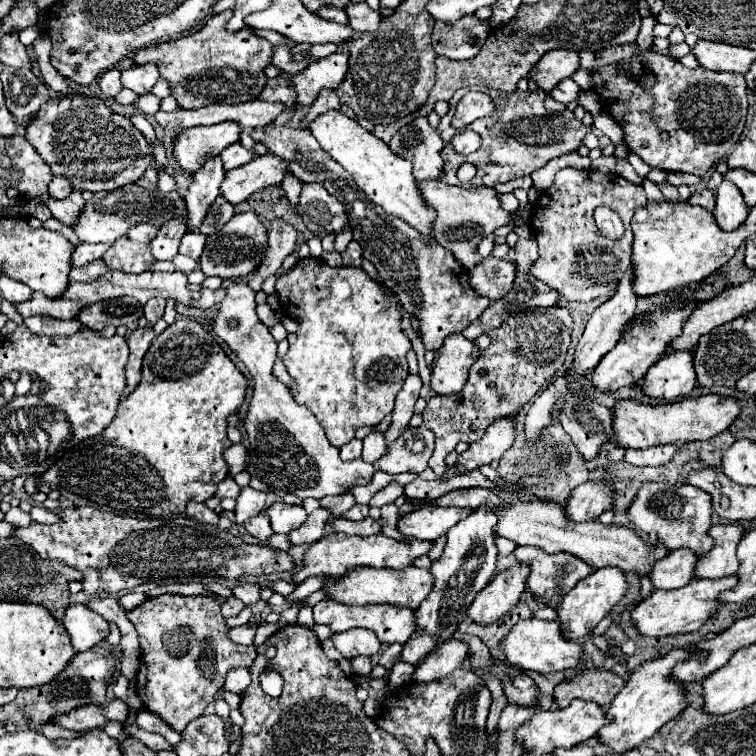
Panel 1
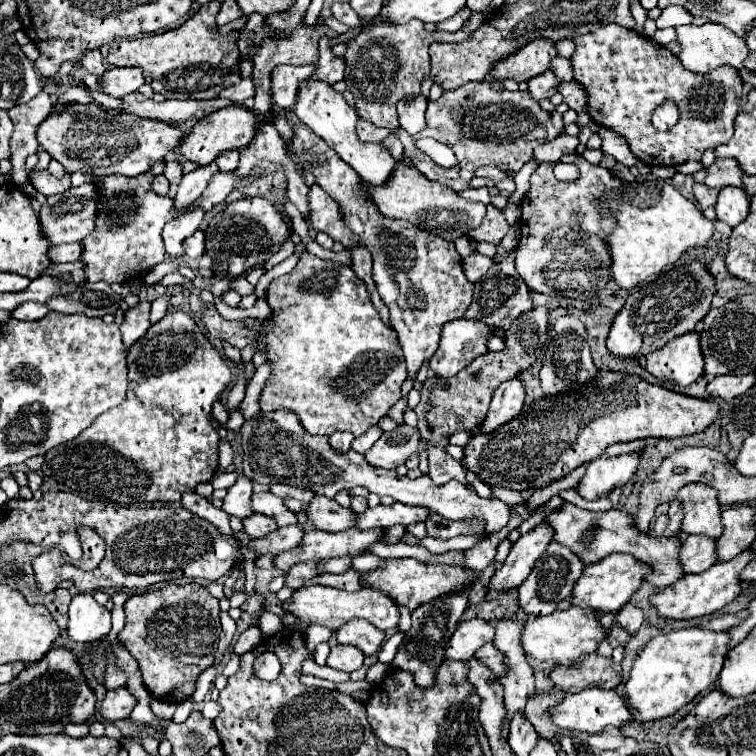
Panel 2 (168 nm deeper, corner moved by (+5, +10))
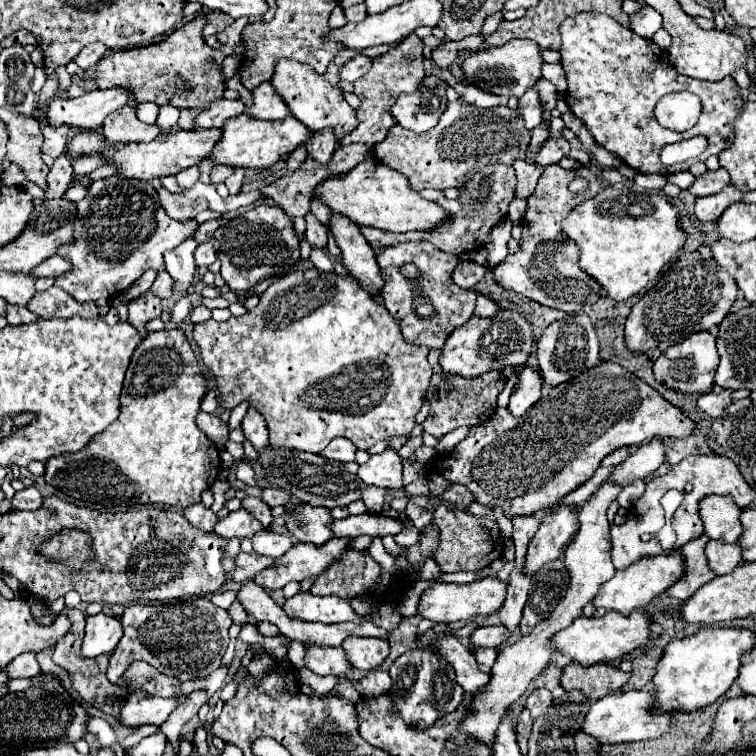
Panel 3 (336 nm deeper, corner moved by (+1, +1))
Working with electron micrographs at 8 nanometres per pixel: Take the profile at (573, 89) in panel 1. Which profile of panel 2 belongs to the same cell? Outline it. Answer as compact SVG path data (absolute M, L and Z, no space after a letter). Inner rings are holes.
M547 70L529 80L529 92L531 92L531 96L535 96L535 100L551 98L553 94L557 94L559 84L561 84L561 80L551 70Z

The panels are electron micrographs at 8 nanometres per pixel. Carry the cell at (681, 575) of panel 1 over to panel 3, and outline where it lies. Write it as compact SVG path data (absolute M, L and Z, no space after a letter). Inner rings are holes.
M709 541L705 547L705 555L709 559L711 569L717 575L731 573L741 561L741 545L739 543L725 543L725 541Z

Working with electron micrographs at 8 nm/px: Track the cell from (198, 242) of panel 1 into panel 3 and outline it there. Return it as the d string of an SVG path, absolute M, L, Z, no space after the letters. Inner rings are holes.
M203 243L203 245L197 247L197 251L195 251L195 261L197 261L199 267L209 267L215 259L217 259L217 257L215 257L215 249L213 249L211 243Z

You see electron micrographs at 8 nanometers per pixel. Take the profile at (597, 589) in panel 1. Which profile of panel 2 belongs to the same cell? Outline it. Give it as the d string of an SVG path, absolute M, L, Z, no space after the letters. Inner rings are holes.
M611 554L605 556L599 562L587 564L583 574L577 578L573 592L571 592L571 604L577 604L585 610L593 610L595 618L601 618L603 614L617 614L621 606L625 606L631 598L631 594L639 588L643 582L643 576L647 574L647 566L639 560L635 560L631 554Z

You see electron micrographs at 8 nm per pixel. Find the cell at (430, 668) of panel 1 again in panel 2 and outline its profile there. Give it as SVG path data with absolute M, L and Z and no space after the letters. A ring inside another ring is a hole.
M479 618L465 620L445 644L445 660L469 660L487 642L493 642L495 628Z

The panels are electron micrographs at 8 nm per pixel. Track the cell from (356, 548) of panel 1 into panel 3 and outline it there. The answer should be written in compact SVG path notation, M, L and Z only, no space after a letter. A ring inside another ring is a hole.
M337 537L329 539L321 547L297 543L289 549L287 555L277 559L253 581L267 589L283 589L289 581L305 581L309 577L317 577L347 547L349 547L349 539L337 539Z

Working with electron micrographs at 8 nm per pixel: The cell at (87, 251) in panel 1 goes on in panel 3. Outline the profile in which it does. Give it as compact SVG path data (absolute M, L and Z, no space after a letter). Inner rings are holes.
M53 255L53 257L49 257L47 261L39 263L39 265L31 271L31 275L33 275L33 277L59 277L59 275L63 275L67 269L69 269L69 261L63 261L59 255Z

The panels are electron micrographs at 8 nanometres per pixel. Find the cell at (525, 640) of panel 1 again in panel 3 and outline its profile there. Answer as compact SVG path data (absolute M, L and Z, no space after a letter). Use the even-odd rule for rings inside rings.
M635 609L631 615L607 611L603 617L577 617L567 629L559 631L553 637L553 643L559 653L571 655L573 661L577 661L581 665L615 661L635 649L647 647L647 643L651 639L649 625L651 625L651 615L645 609Z

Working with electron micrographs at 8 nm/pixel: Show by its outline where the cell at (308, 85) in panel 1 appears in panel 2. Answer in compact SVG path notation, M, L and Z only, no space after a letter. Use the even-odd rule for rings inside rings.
M313 64L305 66L277 66L271 74L271 92L275 108L289 108L297 100L299 84L309 80L315 72Z

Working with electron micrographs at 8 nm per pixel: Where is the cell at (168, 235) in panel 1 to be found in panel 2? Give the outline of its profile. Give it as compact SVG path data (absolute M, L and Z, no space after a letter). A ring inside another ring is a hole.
M211 162L207 166L201 166L201 168L195 168L189 174L183 174L183 178L179 182L179 188L177 188L177 194L173 198L175 214L181 214L185 208L189 208L201 196L201 192L209 184L209 178L211 178L213 172L217 172L215 162Z

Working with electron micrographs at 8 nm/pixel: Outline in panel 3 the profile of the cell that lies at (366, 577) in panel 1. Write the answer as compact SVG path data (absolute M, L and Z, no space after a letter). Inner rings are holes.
M489 577L467 583L467 585L435 583L423 593L419 601L419 615L435 623L453 623L453 621L467 621L477 615L493 615L503 607L505 591L507 591L507 583L499 579L489 579Z

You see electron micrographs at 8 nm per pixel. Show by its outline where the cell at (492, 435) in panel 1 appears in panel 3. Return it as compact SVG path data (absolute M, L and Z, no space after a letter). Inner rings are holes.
M523 367L523 371L519 373L519 379L513 387L511 401L509 401L511 415L519 417L525 413L525 409L535 405L541 397L541 387L543 387L541 373L533 367Z

